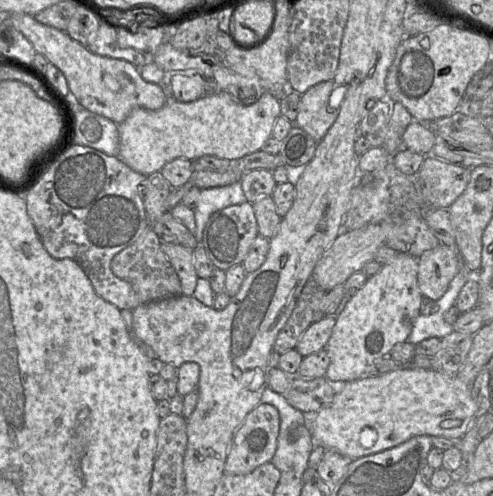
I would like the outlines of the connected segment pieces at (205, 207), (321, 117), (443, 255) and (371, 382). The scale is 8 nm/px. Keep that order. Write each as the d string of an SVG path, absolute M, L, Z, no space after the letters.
M240 181L230 185L201 189L197 206L194 209L196 222L194 236L198 243L202 242L205 225L213 213L246 201Z
M328 80L314 85L301 95L299 113L294 126L302 128L317 142L323 139L339 114L339 109L333 110L329 106L331 93L337 87L339 86L333 80Z
M441 243L418 257L417 282L421 294L440 299L459 270L459 252Z
M401 366L398 369L387 372L383 375L376 377L368 377L363 379L357 379L354 381L349 381L340 384L337 387L336 394L333 401L323 409L318 412L309 412L304 414L304 425L309 430L312 438L314 447L323 447L325 450L333 450L343 456L349 457L352 460L358 458L372 455L375 453L382 452L384 450L396 447L414 436L427 435L430 437L445 437L449 440L452 440L454 443L461 440L461 438L466 434L470 423L476 418L477 405L474 402L471 396L471 387L461 381L456 375L444 375L439 372L436 372L424 368L405 368Z

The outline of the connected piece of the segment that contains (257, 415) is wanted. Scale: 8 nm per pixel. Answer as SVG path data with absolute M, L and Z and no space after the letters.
M258 404L245 418L237 430L228 451L224 474L246 475L258 466L270 462L277 448L280 428L280 415L271 404Z

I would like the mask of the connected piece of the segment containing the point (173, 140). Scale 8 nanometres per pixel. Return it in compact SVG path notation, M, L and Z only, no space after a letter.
M225 90L187 103L169 99L159 110L134 109L126 120L118 125L118 157L132 170L145 176L160 172L167 163L176 158L195 161L202 156L212 155L237 162L244 156L261 150L264 143L272 136L274 124L280 115L280 101L269 93L264 93L252 105L243 105L239 98L233 98Z

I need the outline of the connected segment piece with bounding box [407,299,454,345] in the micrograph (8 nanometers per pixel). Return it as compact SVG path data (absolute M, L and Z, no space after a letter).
M422 299L420 314L413 323L407 342L416 345L431 337L442 339L454 331L453 324L447 323L444 319L446 309L438 311L436 314L430 314L436 311L438 311L437 305L434 305L431 309L430 305L423 307Z

